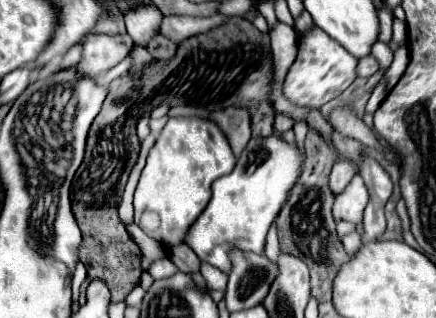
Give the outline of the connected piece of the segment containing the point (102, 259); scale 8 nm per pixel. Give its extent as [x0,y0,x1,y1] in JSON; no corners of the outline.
[70,16,274,302]

